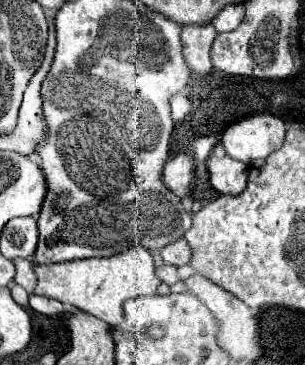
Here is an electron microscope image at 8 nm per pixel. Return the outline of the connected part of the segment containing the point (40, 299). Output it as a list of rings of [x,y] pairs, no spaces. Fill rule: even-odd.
[[[31,294],[29,296],[29,306],[35,312],[47,314],[47,316],[55,316],[55,314],[61,314],[65,310],[65,306],[61,302],[51,300],[51,298],[45,298],[45,296],[37,296],[37,294]]]

